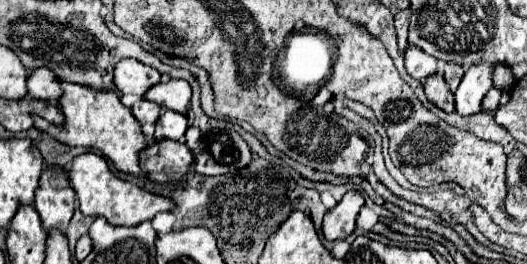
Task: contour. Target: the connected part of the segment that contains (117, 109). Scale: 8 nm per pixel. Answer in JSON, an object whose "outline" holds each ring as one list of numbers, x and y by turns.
{"outline":[[62,83,62,89,64,89,64,95,60,99,60,109,66,117,66,123,62,127,56,127,44,121,42,117,34,117,34,127,52,135,64,145,70,145,70,147,80,145,80,147,98,149,108,161,114,163,114,167,120,173,146,177,140,169,138,157,148,147,148,141,144,139,140,131,140,123,130,115,130,109,126,109,120,103,118,95,114,91,94,91,90,87,82,87,76,83]]}

